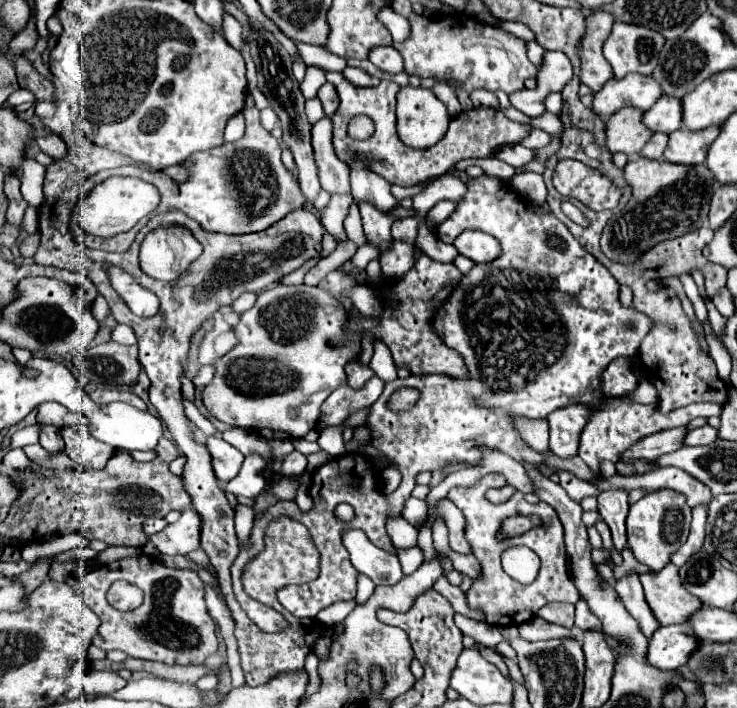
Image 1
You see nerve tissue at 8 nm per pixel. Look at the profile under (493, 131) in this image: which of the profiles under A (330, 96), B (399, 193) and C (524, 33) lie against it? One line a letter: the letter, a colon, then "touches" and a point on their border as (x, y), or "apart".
A: touches (337, 95)
B: touches (405, 186)
C: apart

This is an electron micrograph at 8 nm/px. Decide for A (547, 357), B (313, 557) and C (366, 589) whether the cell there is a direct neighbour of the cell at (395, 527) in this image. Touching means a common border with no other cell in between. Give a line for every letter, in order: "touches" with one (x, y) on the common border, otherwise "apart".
A: touches (386, 529)
B: apart
C: apart

